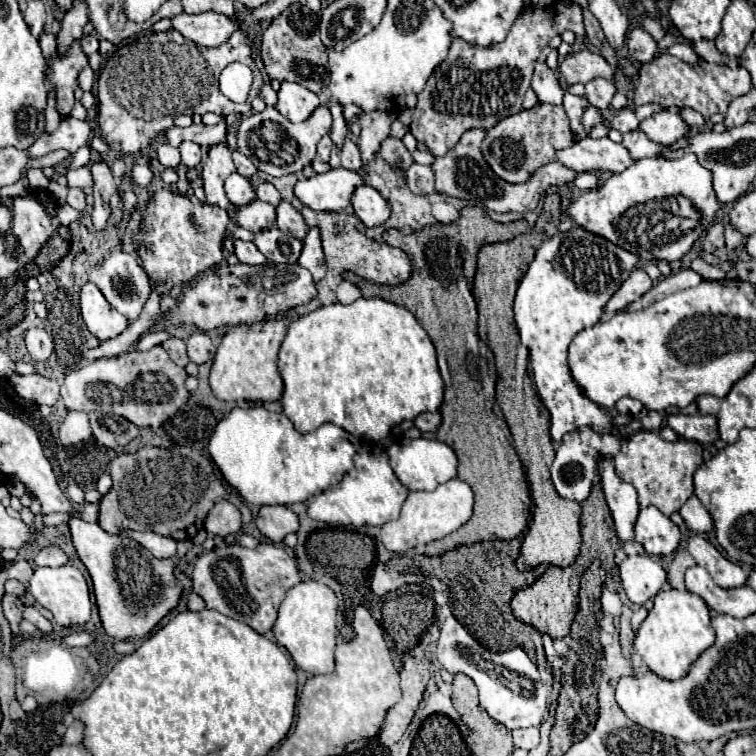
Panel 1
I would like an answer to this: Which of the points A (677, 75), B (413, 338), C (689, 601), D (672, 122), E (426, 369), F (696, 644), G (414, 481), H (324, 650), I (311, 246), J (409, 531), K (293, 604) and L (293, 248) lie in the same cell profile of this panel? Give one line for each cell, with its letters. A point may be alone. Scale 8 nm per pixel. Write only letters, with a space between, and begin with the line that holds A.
A
B E
C F
D
G
H K
I
J
L

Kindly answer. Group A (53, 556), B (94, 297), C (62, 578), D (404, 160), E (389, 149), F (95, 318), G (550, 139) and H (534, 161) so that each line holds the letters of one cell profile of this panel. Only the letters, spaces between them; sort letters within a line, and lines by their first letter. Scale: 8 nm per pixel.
A
B F
C
D E
G H

